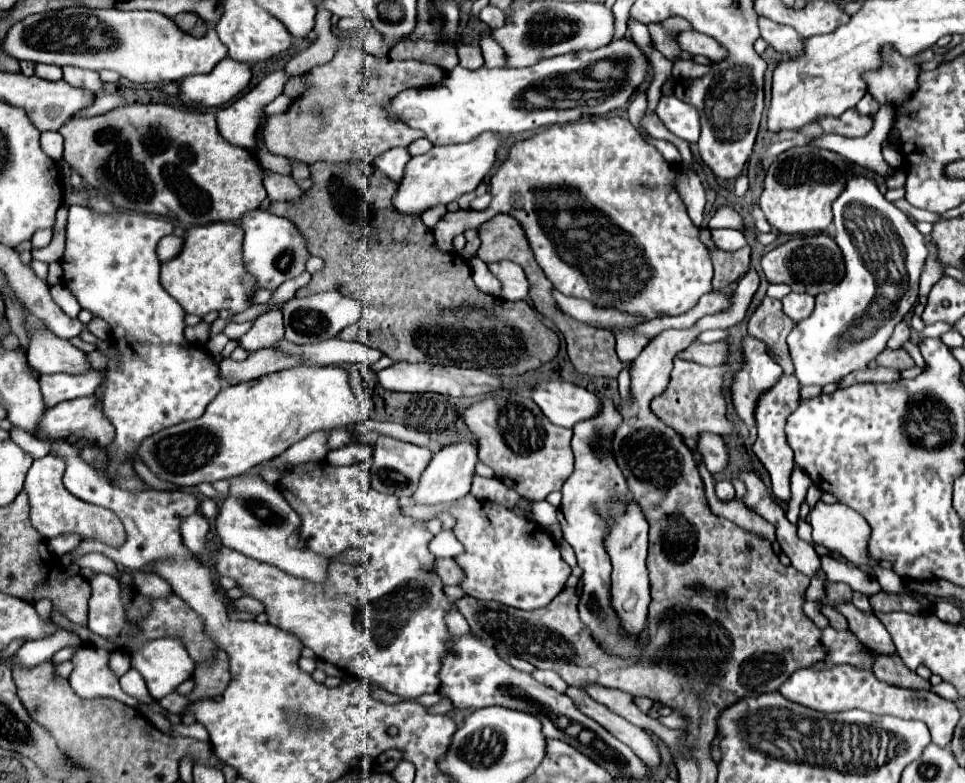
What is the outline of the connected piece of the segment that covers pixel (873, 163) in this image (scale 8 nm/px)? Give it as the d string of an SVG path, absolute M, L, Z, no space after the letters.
M882 105L880 111L876 113L874 127L866 137L848 139L848 137L840 137L840 135L820 135L820 137L812 139L810 143L830 149L834 153L840 153L848 161L868 167L882 177L888 177L894 173L894 169L882 159L880 151L882 151L882 143L886 139L886 133L890 131L890 127L892 127L892 107Z

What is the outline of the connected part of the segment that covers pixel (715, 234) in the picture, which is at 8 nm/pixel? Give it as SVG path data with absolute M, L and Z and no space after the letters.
M712 229L712 239L724 251L736 251L746 245L746 239L738 229Z

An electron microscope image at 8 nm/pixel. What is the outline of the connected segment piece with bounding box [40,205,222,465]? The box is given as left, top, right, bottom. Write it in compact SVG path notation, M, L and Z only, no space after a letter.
M70 205L70 213L68 213L66 251L62 257L64 285L76 295L82 309L92 311L96 317L104 319L110 325L112 339L116 339L114 347L118 351L120 365L116 369L108 369L106 373L92 371L88 375L68 375L68 373L42 375L40 389L46 407L54 407L62 401L70 401L86 395L94 397L102 387L104 413L116 427L116 437L108 447L104 447L104 451L108 455L116 455L116 459L124 459L124 463L130 465L134 463L136 449L148 435L154 435L156 431L162 431L164 427L176 425L180 421L200 417L206 405L222 389L218 381L220 377L218 363L206 349L190 349L190 341L184 337L186 311L158 283L160 261L156 257L156 245L162 237L170 235L172 231L174 231L172 221L153 214L124 211L98 215L88 207L80 207L80 205Z

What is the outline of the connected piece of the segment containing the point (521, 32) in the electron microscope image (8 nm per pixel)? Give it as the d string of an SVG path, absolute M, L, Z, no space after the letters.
M534 1L512 13L506 25L494 29L494 39L506 49L508 67L528 67L540 59L574 53L582 49L598 49L614 39L614 13L604 3L580 1Z

